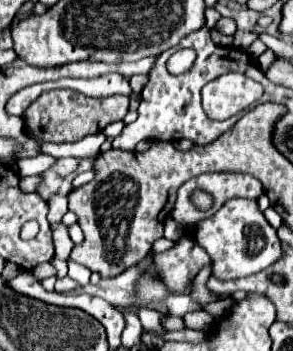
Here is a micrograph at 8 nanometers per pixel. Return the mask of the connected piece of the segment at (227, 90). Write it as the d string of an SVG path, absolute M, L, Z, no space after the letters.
M225 74L203 88L203 110L213 120L227 120L249 108L263 94L263 86L245 74Z

